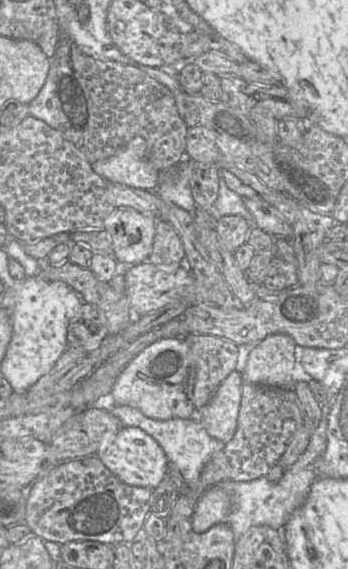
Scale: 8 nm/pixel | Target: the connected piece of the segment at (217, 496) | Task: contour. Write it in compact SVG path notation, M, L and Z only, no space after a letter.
M212 486L198 498L192 516L192 530L203 533L218 523L224 523L231 508L231 499L218 486Z

